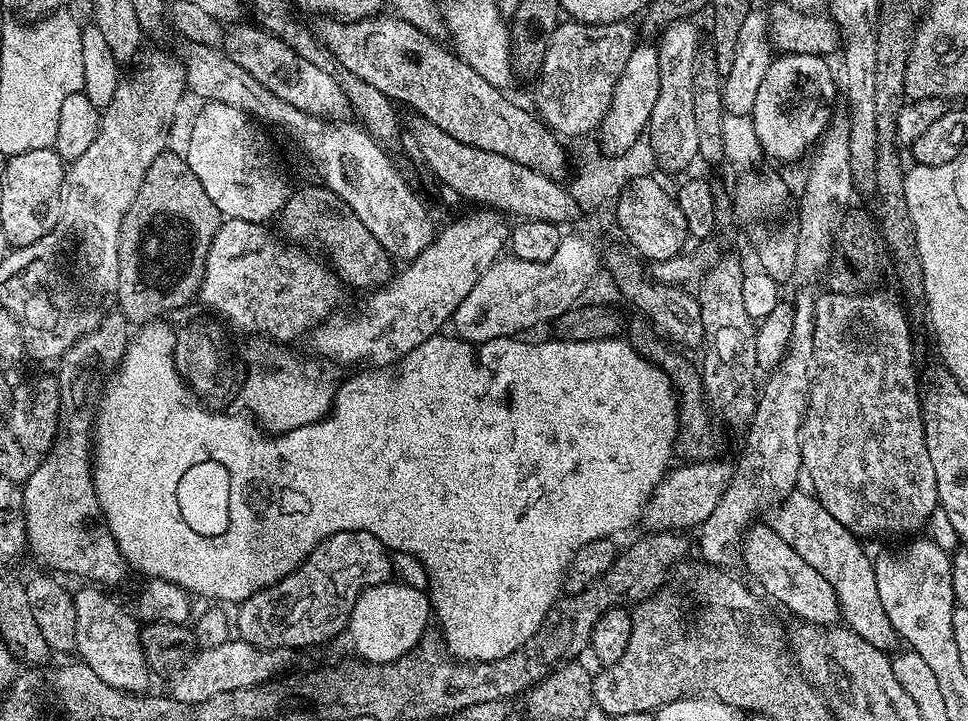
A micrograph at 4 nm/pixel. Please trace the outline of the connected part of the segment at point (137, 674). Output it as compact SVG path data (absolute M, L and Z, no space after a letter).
M80 586L73 595L75 617L77 618L75 651L80 652L79 659L102 682L108 682L123 692L144 694L149 691L148 671L150 665L144 656L144 647L140 644L140 629L137 617L124 608L119 608L111 600L109 593L100 586Z

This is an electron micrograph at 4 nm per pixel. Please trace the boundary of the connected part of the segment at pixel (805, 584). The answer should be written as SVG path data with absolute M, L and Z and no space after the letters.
M757 523L743 535L742 564L762 584L766 591L784 608L789 608L797 621L806 624L832 626L841 619L840 603L834 594L834 586L818 574L798 550L794 550L767 523Z

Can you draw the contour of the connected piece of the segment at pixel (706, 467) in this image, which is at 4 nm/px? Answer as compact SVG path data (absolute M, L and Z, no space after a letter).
M720 458L692 462L687 466L689 468L673 467L665 472L656 489L652 491L642 517L642 524L645 524L648 532L683 533L688 530L684 528L699 529L713 513L714 506L717 506L719 499L722 498L733 475L733 469L729 465L727 468Z

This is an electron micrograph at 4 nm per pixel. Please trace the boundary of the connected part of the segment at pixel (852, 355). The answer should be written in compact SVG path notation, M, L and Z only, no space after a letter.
M837 290L837 292L821 291L816 302L816 313L814 314L814 346L816 347L817 356L817 374L812 384L812 392L809 394L808 408L805 410L804 421L801 422L800 428L800 450L803 471L806 476L812 479L811 491L814 493L820 505L826 510L830 510L830 514L834 514L834 518L838 518L838 522L842 522L842 526L846 526L851 530L853 536L857 538L865 538L864 536L884 536L887 532L912 532L908 534L916 534L921 530L927 529L928 520L934 514L934 510L938 507L940 499L938 498L938 482L934 478L934 465L930 462L930 450L926 450L926 438L924 437L924 414L922 411L922 396L918 391L916 393L916 372L912 369L912 332L908 329L909 317L906 315L905 309L902 307L901 301L895 300L892 296L887 296L884 292L872 292L876 290L861 290L859 292L845 292Z

